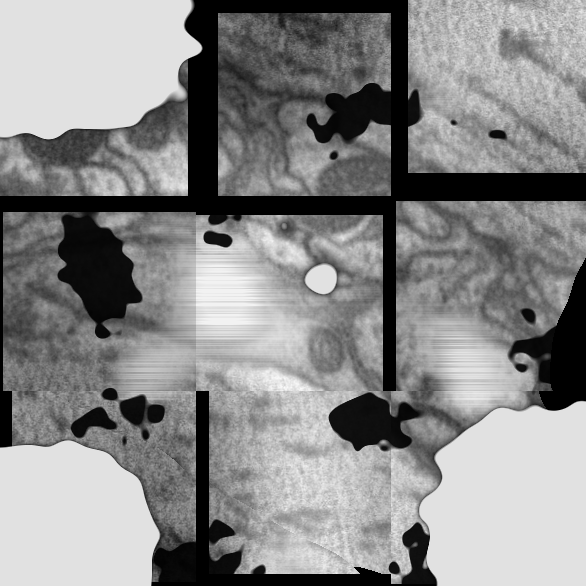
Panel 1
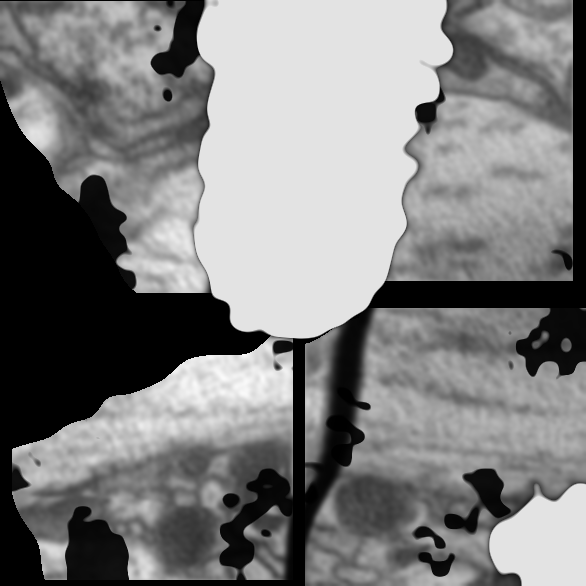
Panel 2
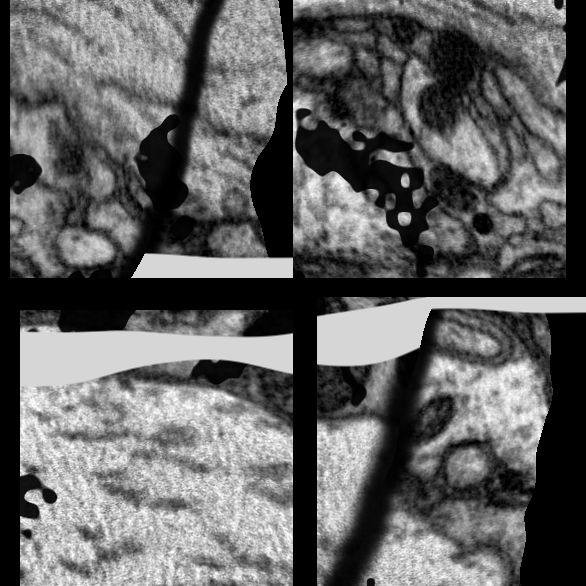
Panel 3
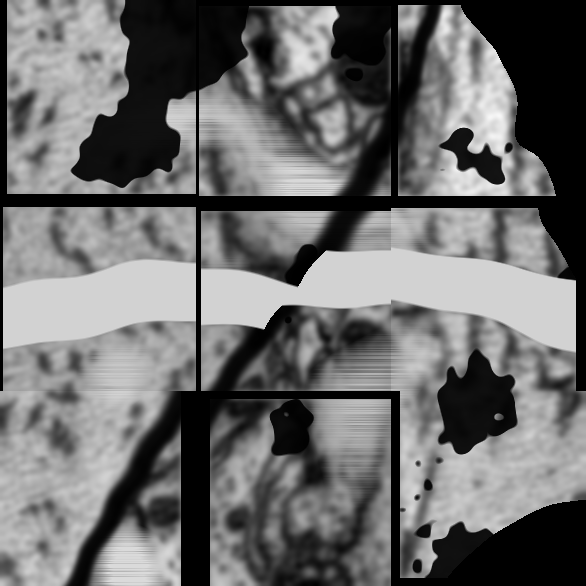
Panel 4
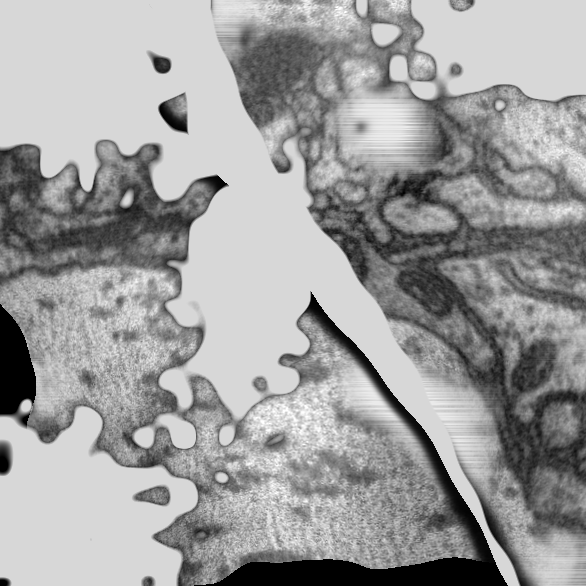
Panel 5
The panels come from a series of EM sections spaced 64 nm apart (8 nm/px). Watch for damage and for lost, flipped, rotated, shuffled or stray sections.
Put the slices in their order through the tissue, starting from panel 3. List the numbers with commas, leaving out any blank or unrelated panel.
3, 5, 2, 4, 1

